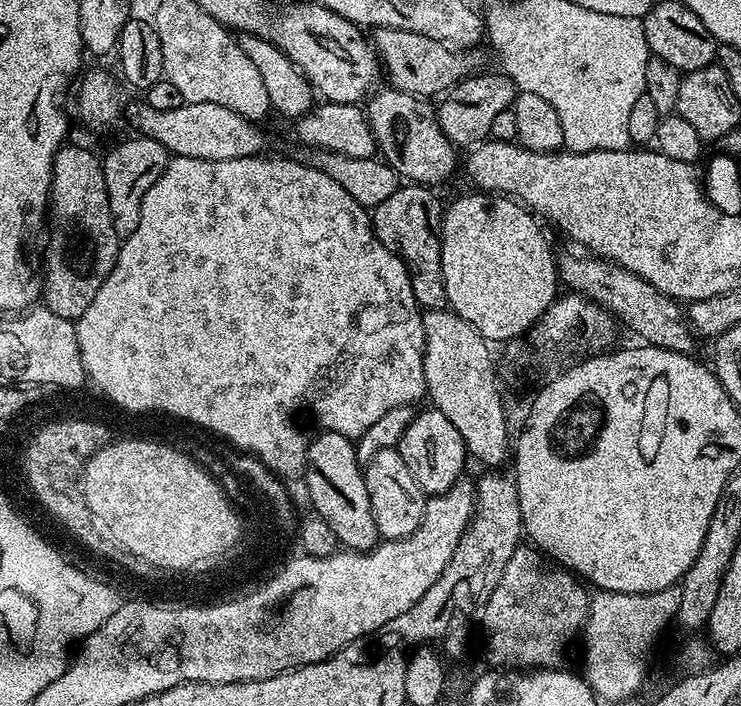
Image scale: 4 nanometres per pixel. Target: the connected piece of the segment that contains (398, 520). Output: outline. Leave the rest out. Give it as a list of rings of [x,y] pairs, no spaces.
[[[395,448],[377,449],[370,462],[364,466],[364,481],[370,496],[371,513],[383,539],[399,540],[409,536],[424,520],[428,498],[414,482],[412,473],[406,467],[400,451]]]

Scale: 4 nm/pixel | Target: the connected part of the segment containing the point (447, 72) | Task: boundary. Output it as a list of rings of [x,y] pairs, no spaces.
[[[377,28],[374,35],[376,55],[382,61],[382,72],[387,83],[399,92],[425,98],[436,98],[460,83],[473,71],[476,60],[464,50],[453,50],[447,44],[434,42],[422,34],[414,34],[397,28]]]

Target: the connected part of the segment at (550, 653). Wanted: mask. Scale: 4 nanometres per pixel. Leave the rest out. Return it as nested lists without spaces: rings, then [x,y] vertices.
[[[535,547],[516,548],[514,554],[510,554],[510,562],[506,562],[506,570],[502,570],[502,578],[498,578],[498,586],[494,586],[490,598],[482,605],[484,636],[488,639],[488,656],[496,663],[493,665],[503,666],[508,670],[557,667],[572,635],[581,631],[588,615],[590,596],[589,593],[584,593],[583,587],[585,585],[573,573],[557,566]]]

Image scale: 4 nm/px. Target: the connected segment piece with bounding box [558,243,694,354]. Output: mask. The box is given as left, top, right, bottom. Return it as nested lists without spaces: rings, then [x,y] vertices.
[[[569,243],[568,252],[572,256],[560,256],[558,260],[558,280],[565,289],[577,296],[584,296],[599,304],[605,312],[620,320],[628,328],[633,328],[641,336],[645,345],[665,348],[671,352],[691,353],[694,333],[686,319],[686,312],[677,301],[664,296],[650,282],[638,278],[630,270],[603,260],[601,256],[586,254],[580,245]]]

